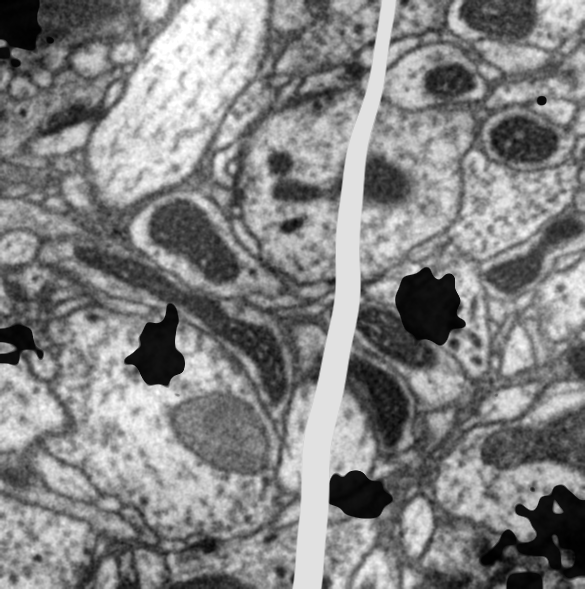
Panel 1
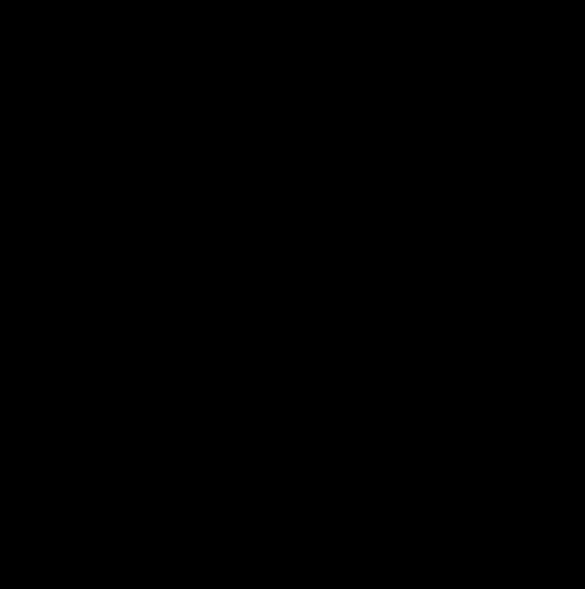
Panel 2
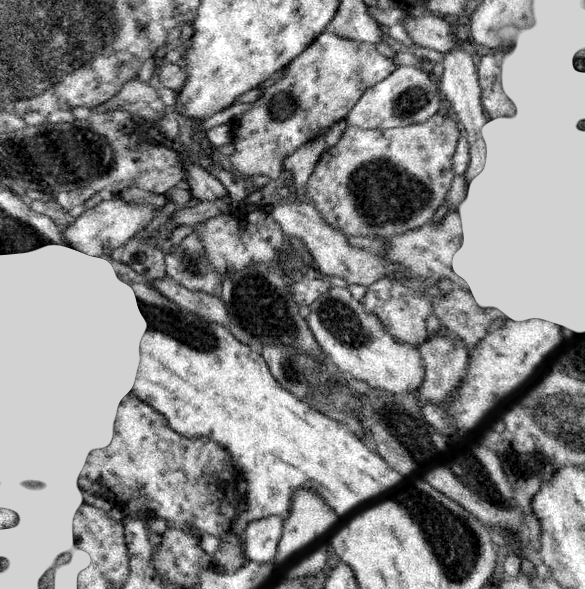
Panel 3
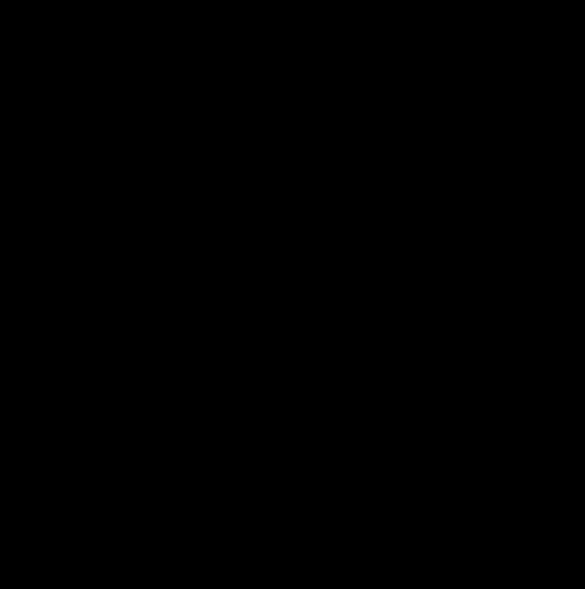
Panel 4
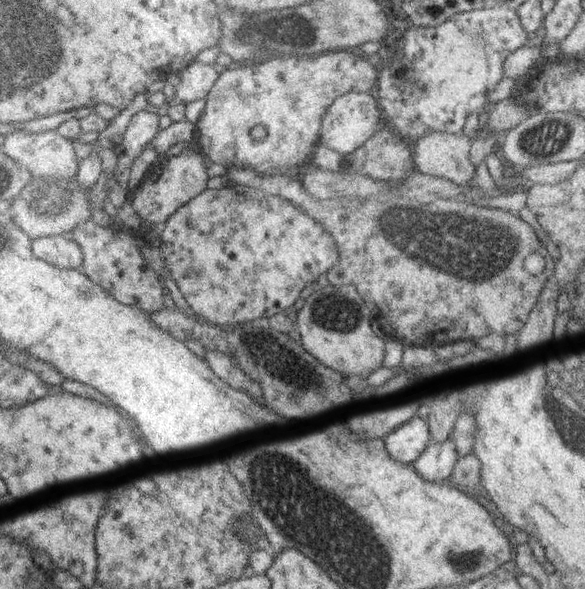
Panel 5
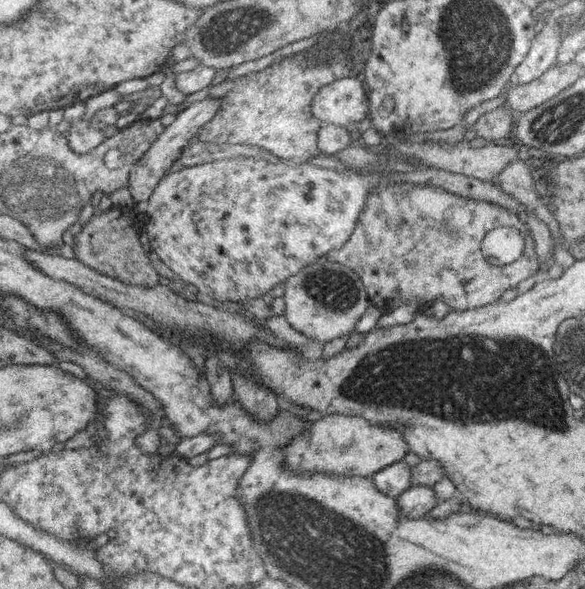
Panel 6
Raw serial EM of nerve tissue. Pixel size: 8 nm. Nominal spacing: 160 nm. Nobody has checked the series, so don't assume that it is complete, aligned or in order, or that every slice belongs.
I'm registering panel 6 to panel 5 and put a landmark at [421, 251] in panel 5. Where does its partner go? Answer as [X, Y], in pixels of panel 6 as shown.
[420, 233]

